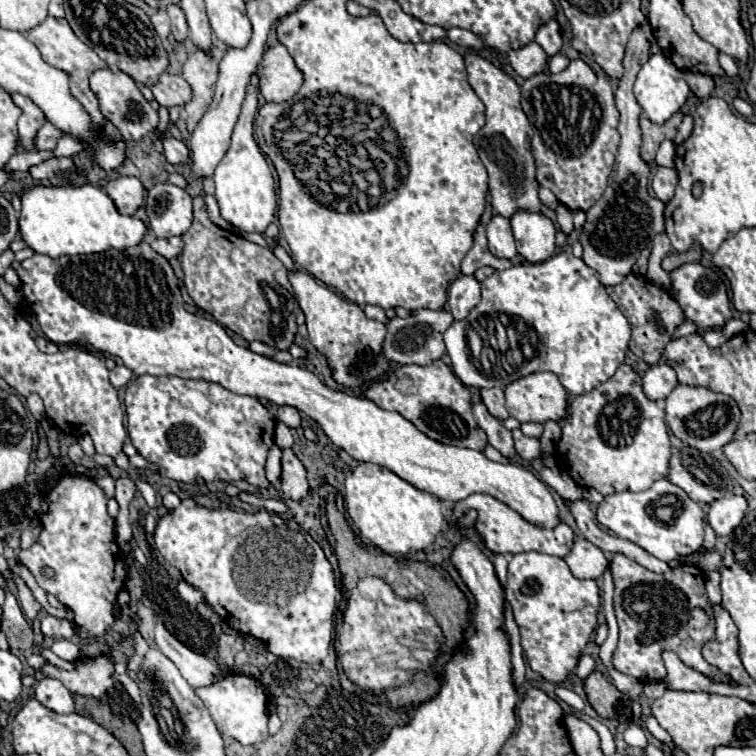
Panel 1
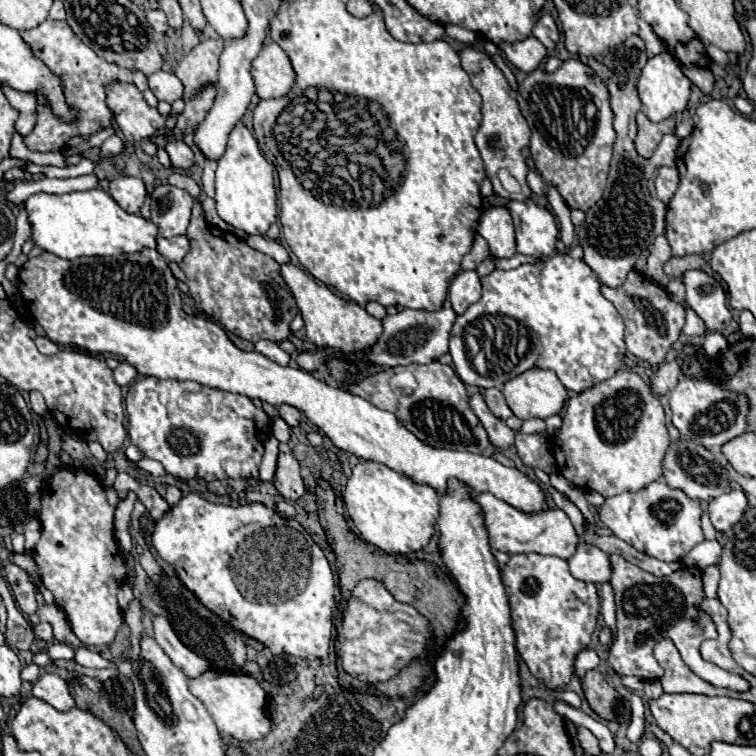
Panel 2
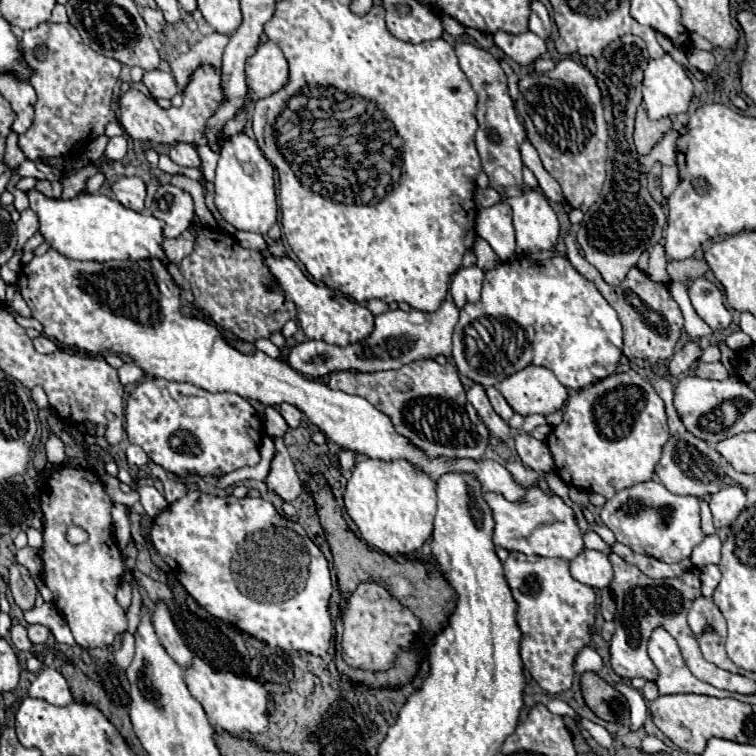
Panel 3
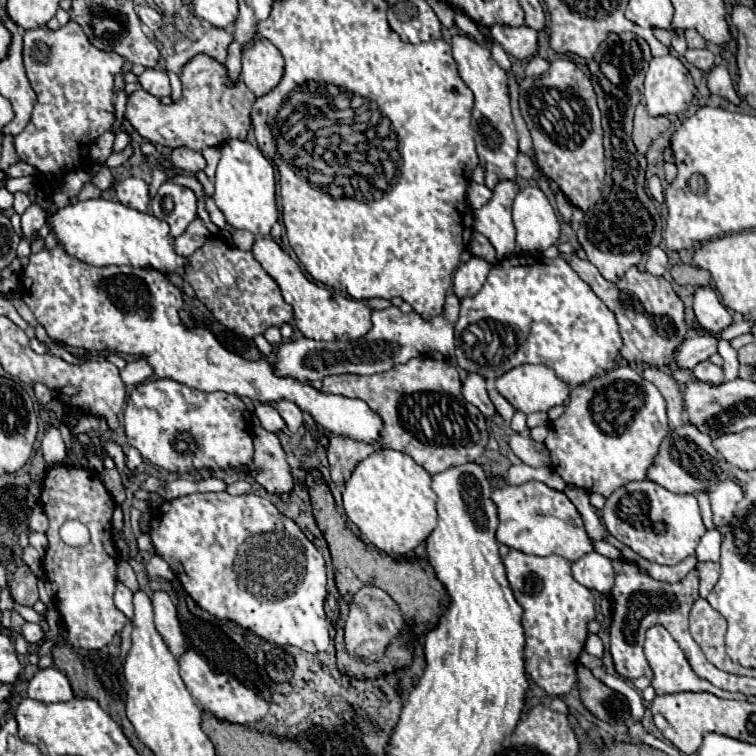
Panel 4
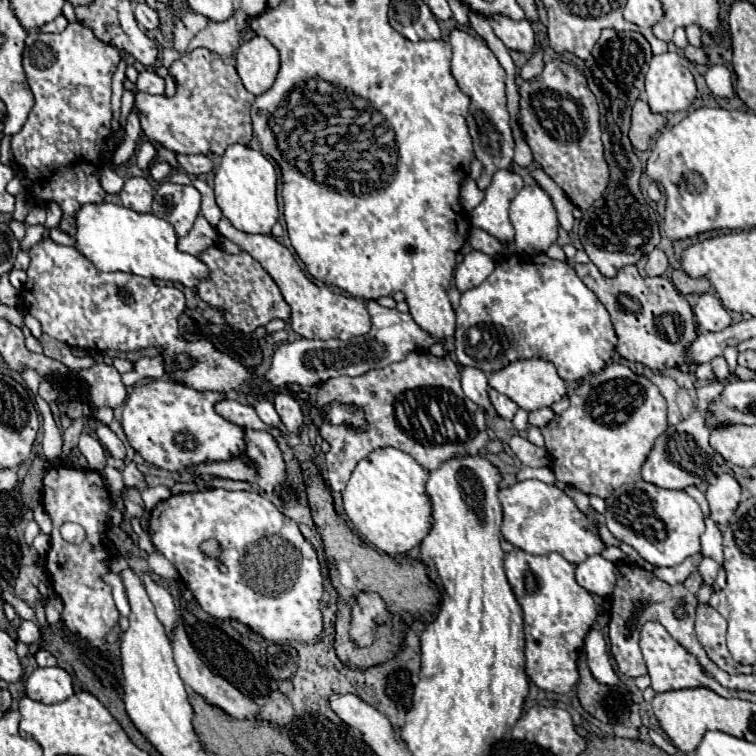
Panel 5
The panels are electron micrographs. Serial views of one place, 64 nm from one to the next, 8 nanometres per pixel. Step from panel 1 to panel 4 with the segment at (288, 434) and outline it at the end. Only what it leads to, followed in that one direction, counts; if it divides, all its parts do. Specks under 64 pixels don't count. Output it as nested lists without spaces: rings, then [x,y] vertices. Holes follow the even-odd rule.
[[[260,404],[256,406],[254,414],[258,416],[262,428],[266,428],[268,432],[284,432],[286,424],[282,420],[282,416],[276,412],[276,408],[272,404]]]

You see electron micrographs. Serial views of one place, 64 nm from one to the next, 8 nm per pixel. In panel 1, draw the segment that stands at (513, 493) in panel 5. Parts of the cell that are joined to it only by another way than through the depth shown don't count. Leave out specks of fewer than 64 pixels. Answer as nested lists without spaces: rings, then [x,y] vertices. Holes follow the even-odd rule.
[[[472,494],[460,502],[456,502],[452,506],[452,516],[450,522],[458,524],[458,520],[468,512],[468,510],[476,510],[478,518],[474,522],[474,530],[478,532],[484,548],[488,548],[494,554],[518,554],[518,552],[542,552],[542,554],[550,554],[550,556],[560,556],[564,558],[568,554],[568,548],[574,542],[574,532],[570,526],[560,524],[554,530],[546,530],[546,528],[538,528],[530,522],[526,522],[518,512],[514,512],[512,508],[508,508],[506,504],[502,504],[500,500],[496,500],[494,496],[488,494]]]

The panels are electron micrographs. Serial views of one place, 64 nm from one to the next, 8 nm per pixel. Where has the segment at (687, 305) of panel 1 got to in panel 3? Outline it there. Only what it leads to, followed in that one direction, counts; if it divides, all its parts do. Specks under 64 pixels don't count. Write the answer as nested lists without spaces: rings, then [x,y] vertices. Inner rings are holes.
[[[694,278],[688,288],[688,296],[692,300],[694,310],[698,316],[712,328],[712,330],[724,330],[732,322],[732,314],[724,306],[724,298],[720,288],[706,280],[706,278]]]

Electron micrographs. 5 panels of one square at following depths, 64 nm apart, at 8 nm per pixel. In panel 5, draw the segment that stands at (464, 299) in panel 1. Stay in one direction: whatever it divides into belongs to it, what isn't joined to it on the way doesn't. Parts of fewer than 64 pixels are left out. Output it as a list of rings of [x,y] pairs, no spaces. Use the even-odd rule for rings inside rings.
[[[482,252],[466,254],[462,264],[456,266],[456,274],[454,274],[456,288],[460,292],[466,292],[470,288],[480,286],[488,278],[488,274],[492,272],[494,266],[496,266],[496,262],[488,254],[482,254]]]

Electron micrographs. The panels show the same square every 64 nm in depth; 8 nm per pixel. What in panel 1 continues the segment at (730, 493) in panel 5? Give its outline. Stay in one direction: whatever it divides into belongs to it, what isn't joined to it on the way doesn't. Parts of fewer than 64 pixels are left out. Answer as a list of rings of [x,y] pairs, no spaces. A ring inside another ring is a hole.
[[[730,496],[730,498],[720,498],[710,506],[708,512],[708,524],[716,532],[716,536],[724,538],[734,532],[734,528],[742,522],[746,514],[746,498],[744,496]]]

